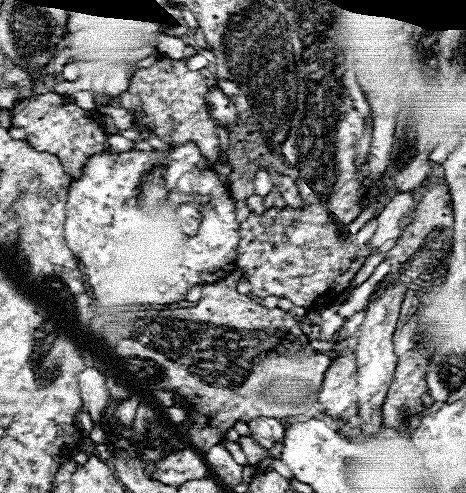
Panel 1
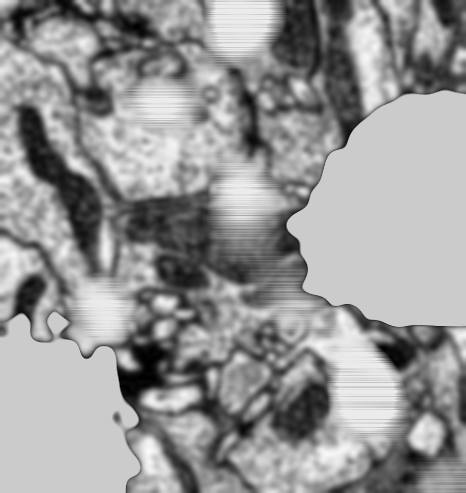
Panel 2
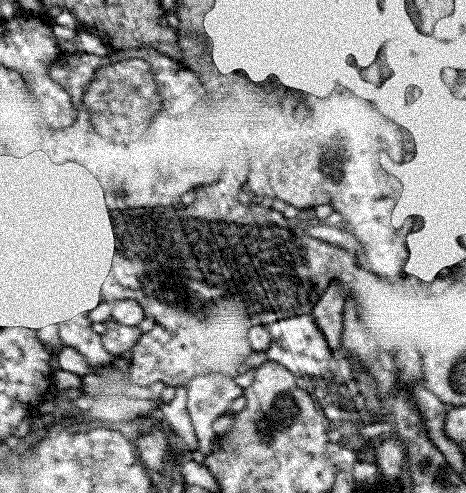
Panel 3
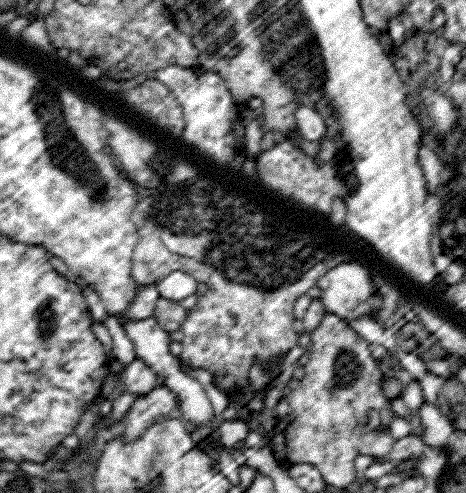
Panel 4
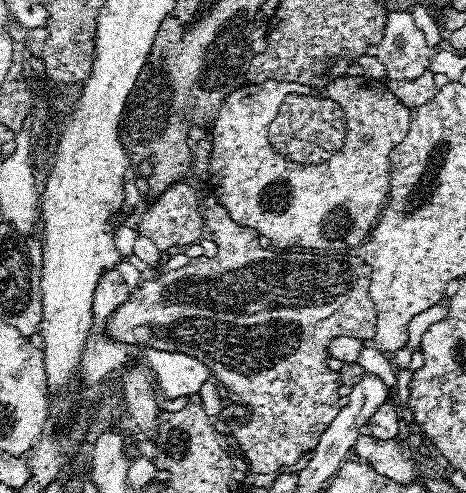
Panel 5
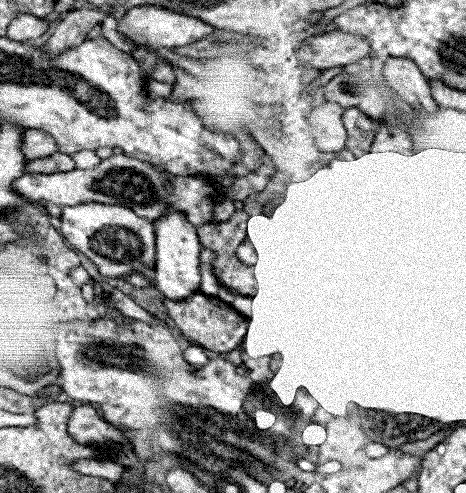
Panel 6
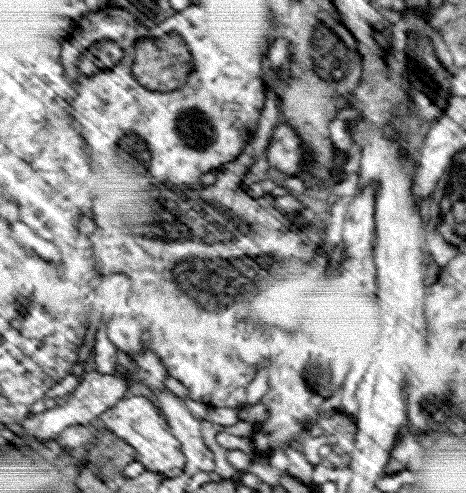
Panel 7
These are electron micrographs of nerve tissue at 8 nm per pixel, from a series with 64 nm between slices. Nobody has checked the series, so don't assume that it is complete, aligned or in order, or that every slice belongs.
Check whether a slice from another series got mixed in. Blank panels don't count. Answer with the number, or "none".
6

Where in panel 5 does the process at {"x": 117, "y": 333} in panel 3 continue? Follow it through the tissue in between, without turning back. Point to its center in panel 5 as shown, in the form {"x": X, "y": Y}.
{"x": 352, "y": 372}

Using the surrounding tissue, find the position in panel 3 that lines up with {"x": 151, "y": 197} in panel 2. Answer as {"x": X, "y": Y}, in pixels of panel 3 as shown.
{"x": 126, "y": 203}

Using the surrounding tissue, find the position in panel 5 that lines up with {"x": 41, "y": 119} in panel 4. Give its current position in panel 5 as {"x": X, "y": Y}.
{"x": 446, "y": 162}

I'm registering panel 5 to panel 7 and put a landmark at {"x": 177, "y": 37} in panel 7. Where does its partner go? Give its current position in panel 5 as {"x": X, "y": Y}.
{"x": 293, "y": 104}

